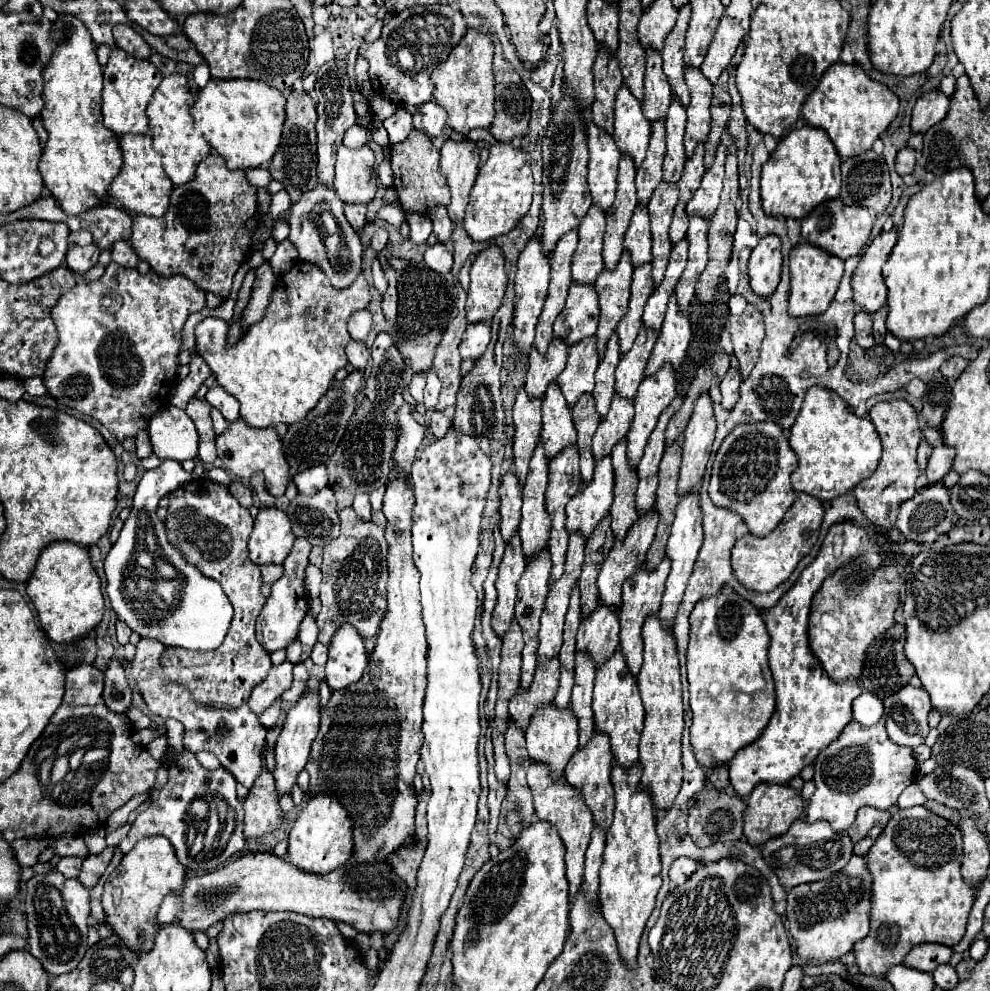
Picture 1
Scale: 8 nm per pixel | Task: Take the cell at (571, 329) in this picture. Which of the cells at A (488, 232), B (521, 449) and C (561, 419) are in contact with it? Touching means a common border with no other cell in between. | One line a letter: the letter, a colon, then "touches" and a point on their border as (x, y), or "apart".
A: apart
B: apart
C: apart

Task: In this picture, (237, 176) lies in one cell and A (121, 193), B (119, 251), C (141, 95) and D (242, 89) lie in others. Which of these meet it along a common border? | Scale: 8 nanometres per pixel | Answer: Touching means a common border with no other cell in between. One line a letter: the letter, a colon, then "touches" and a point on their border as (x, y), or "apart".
A: touches (159, 215)
B: touches (133, 249)
C: apart
D: touches (227, 165)

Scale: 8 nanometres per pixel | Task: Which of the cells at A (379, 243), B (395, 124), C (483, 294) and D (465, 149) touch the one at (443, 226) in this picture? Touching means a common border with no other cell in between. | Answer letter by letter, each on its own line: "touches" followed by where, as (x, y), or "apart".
A: apart
B: apart
C: apart
D: touches (449, 217)

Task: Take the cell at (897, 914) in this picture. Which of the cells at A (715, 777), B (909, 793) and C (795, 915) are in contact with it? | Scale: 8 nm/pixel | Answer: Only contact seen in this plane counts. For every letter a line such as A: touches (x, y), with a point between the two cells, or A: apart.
A: apart
B: touches (912, 806)
C: touches (869, 904)

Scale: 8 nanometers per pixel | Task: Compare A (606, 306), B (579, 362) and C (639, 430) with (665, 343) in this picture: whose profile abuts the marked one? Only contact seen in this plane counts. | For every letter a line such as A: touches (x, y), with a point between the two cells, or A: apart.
A: apart
B: apart
C: touches (661, 367)

